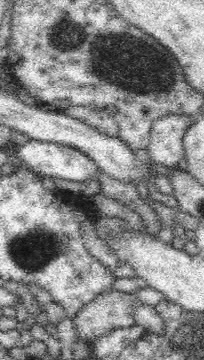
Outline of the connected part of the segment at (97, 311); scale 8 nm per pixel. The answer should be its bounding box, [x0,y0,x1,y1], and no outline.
[76,290,139,344]

